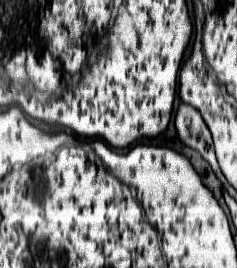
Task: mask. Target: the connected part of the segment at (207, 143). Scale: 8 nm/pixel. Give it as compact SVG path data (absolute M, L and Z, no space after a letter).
M180 104L178 110L176 110L174 124L176 124L178 138L186 146L198 150L202 154L202 158L212 166L214 174L218 176L220 174L220 168L218 168L218 162L216 162L216 156L214 156L214 146L212 146L210 130L208 130L206 122L202 120L202 116L198 114L198 110L194 110L192 106Z

